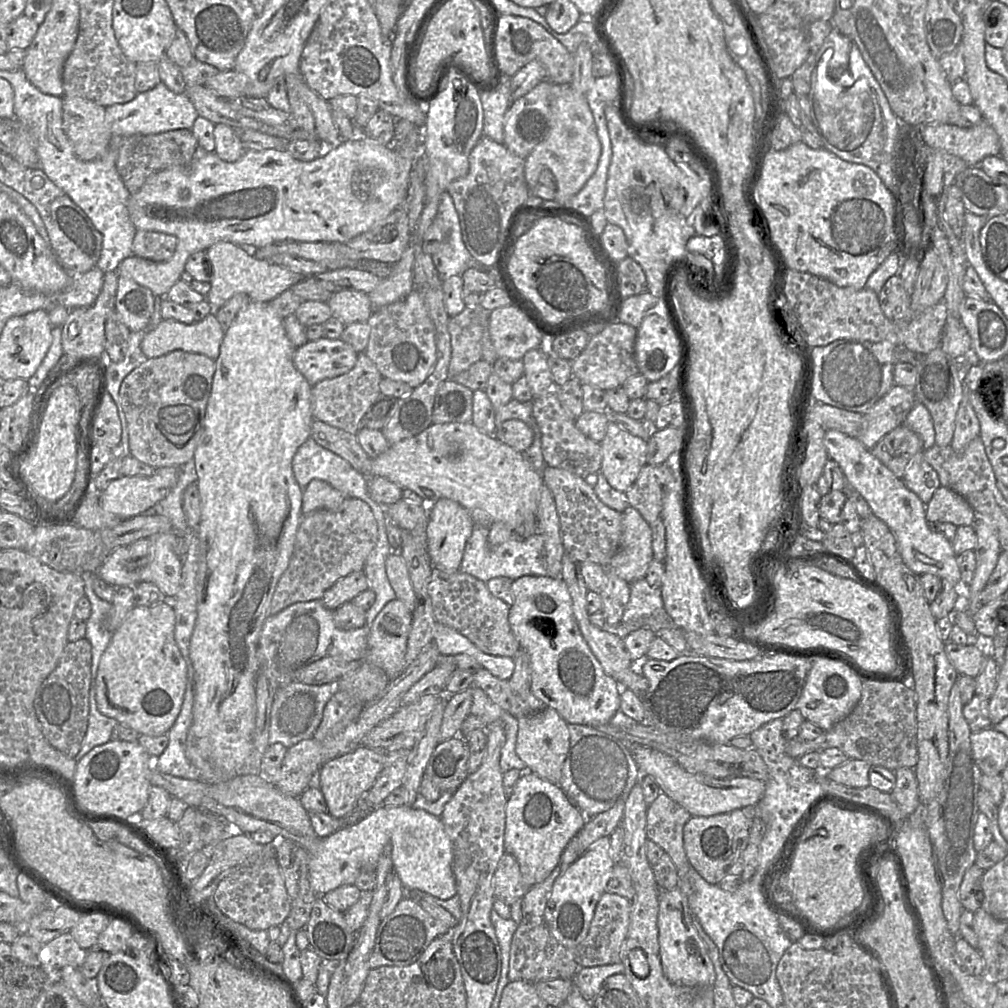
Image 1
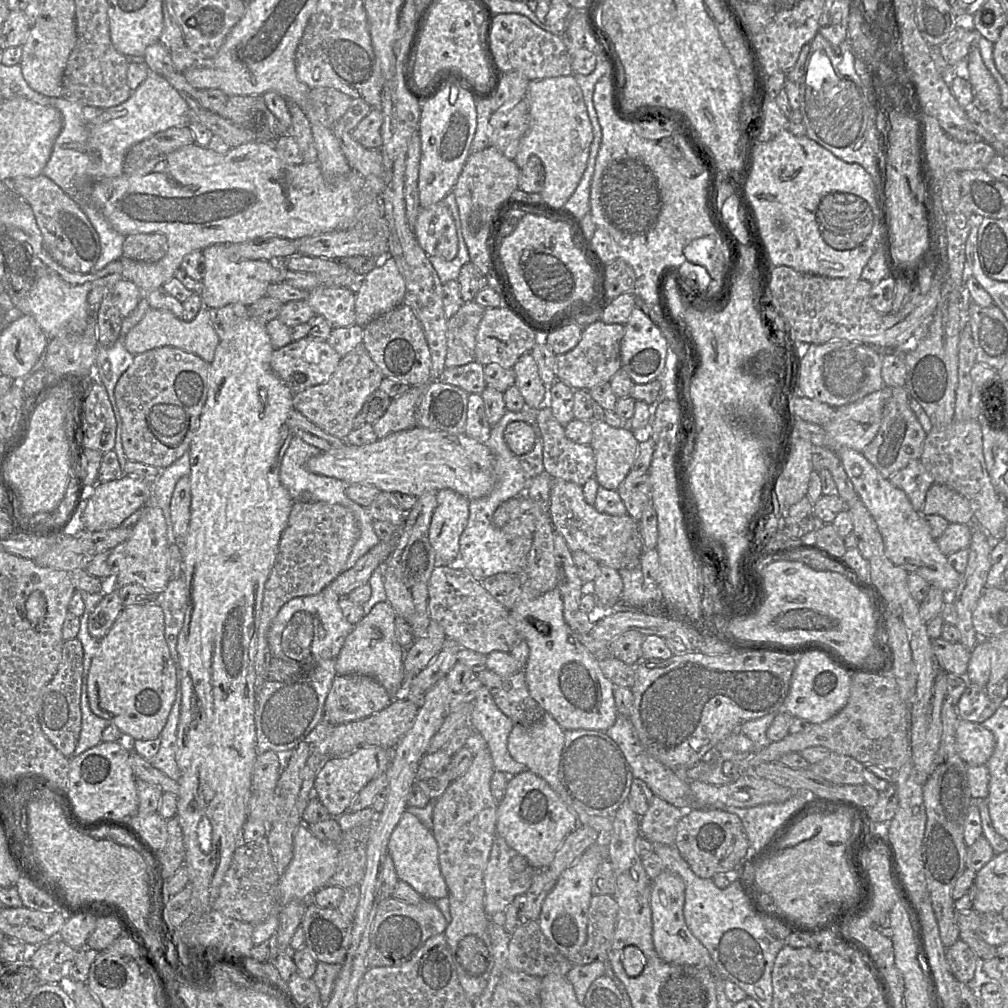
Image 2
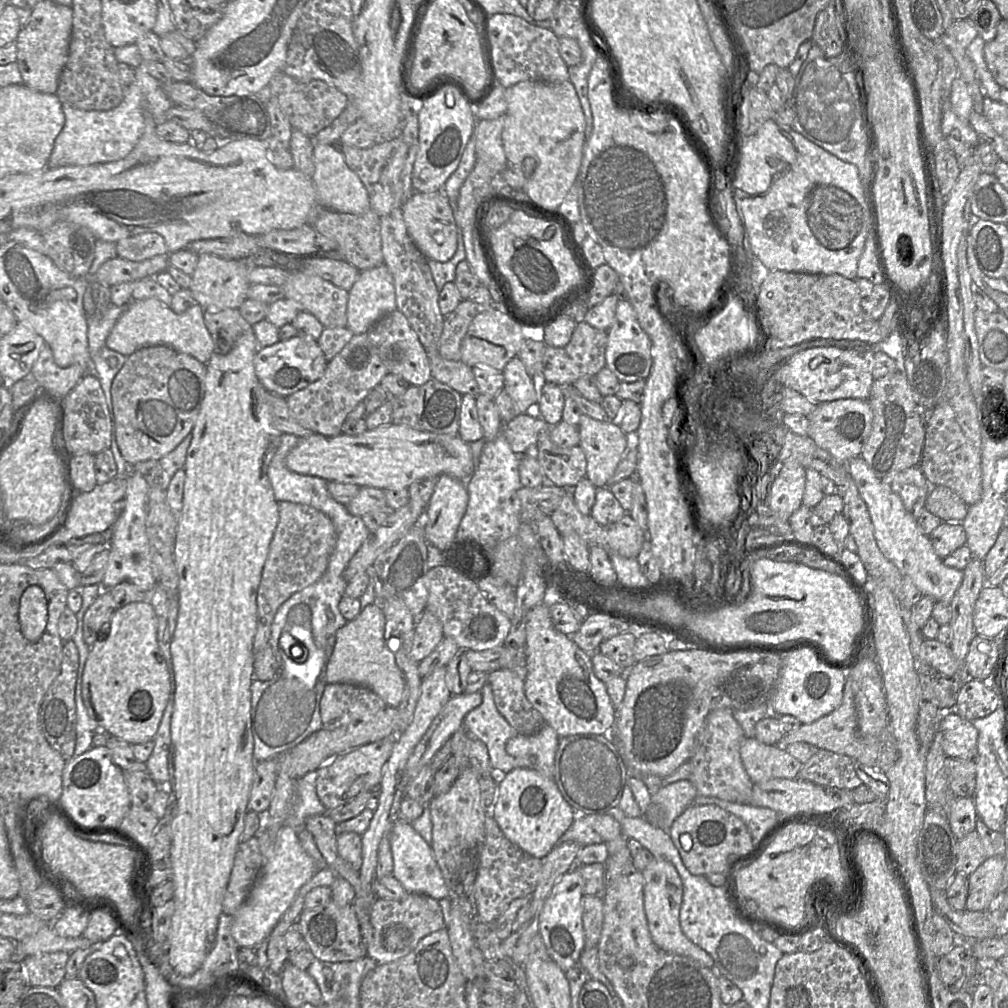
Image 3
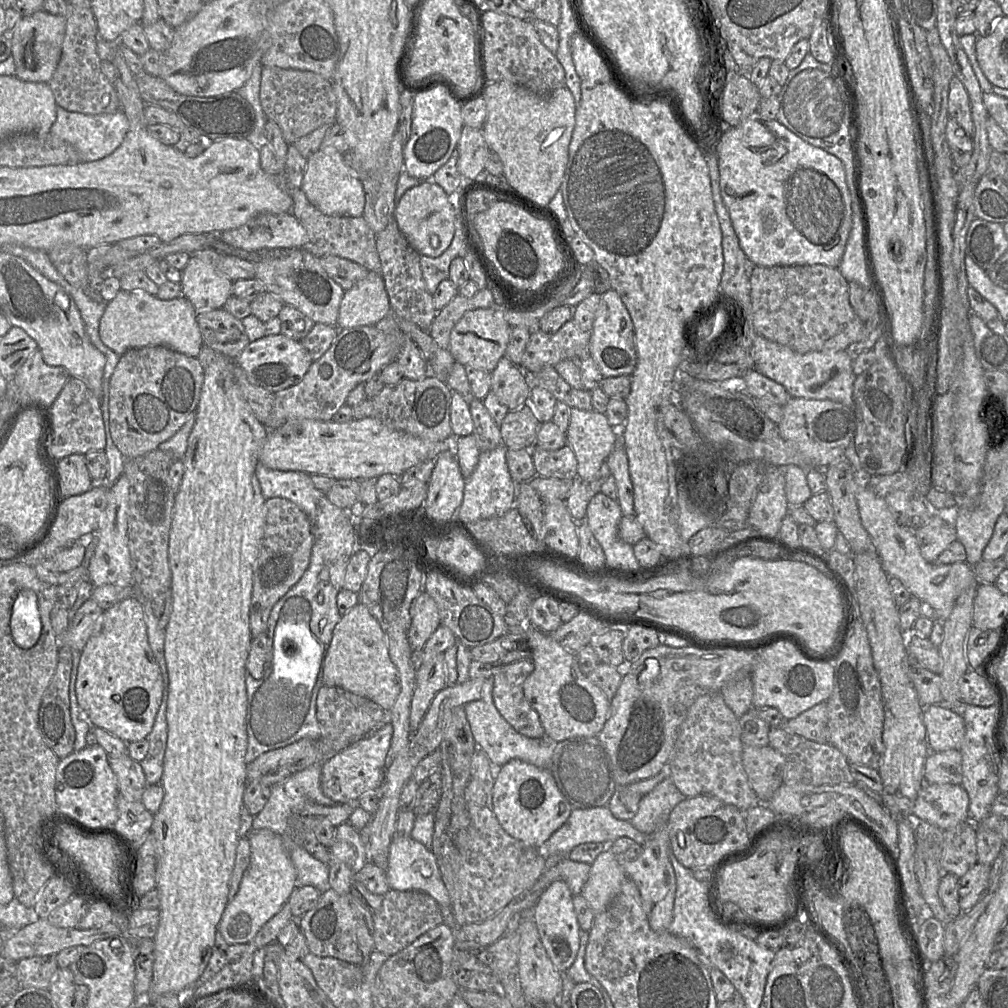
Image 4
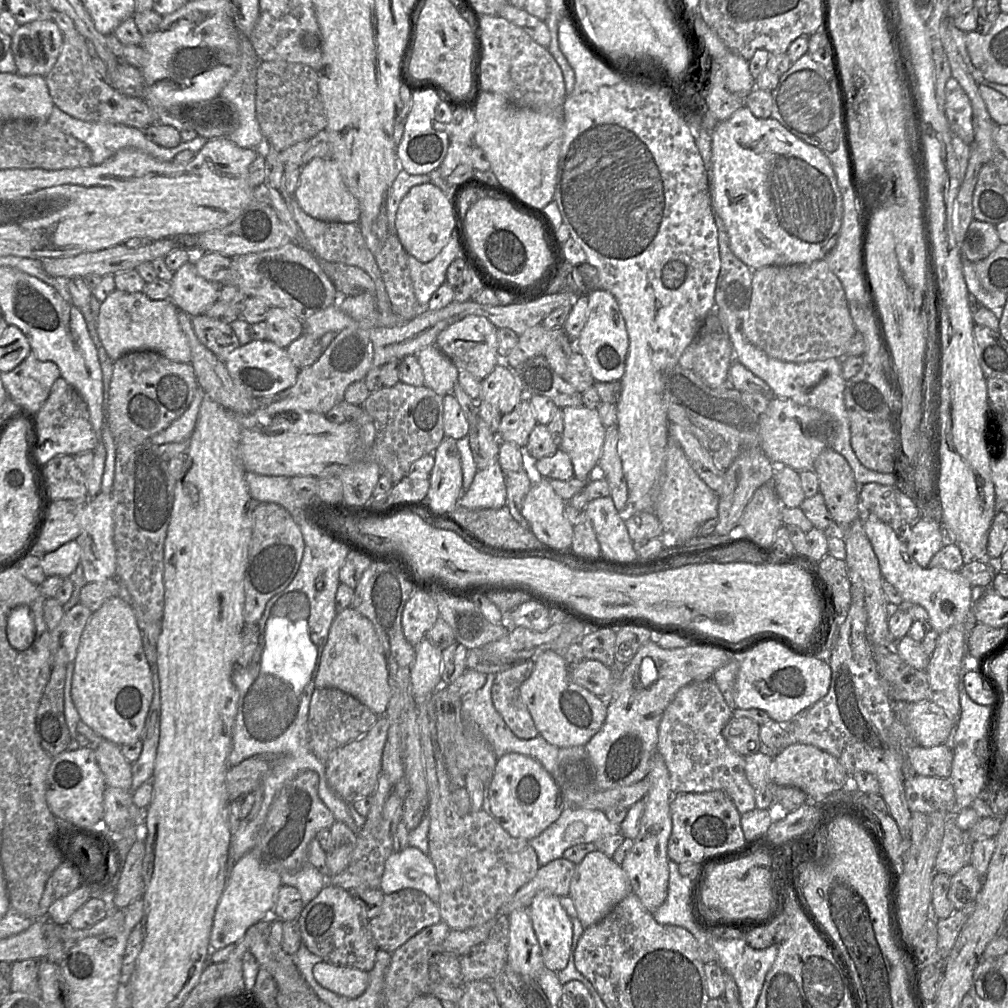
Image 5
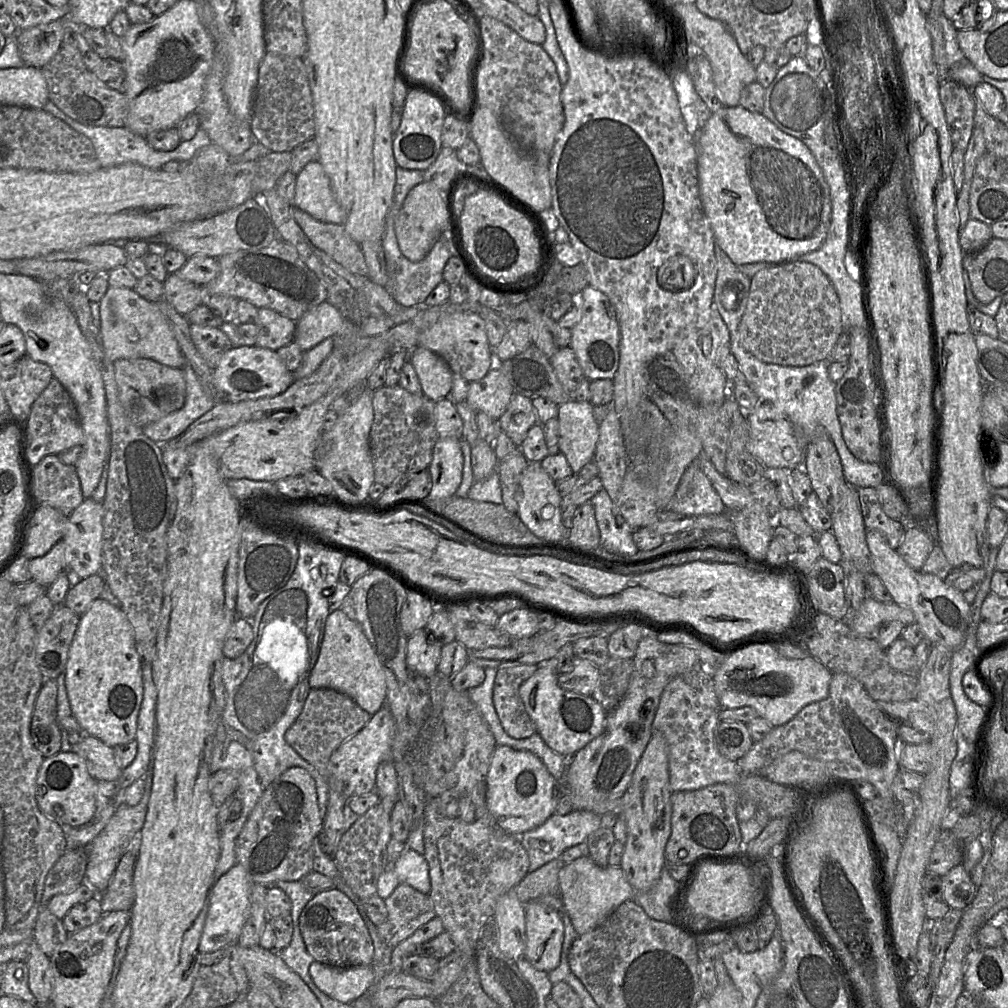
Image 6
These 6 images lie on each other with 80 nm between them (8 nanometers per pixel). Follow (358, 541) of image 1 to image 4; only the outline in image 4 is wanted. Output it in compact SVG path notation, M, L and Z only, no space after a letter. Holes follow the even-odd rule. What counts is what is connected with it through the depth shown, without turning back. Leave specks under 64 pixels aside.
M283 498L265 501L266 525L260 552L253 568L249 625L252 638L266 633L274 605L301 579L307 570L314 535L308 516L294 503Z

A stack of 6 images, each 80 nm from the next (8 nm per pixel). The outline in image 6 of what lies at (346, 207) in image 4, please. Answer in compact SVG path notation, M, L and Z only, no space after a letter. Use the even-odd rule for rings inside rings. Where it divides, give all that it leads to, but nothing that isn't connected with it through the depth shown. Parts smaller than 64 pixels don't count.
M317 160L309 162L297 175L293 206L324 223L344 225L346 222L346 213L337 202L330 179Z

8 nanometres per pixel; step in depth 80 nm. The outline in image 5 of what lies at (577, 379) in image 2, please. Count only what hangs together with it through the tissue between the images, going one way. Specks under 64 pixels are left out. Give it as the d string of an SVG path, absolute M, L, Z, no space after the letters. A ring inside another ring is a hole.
M538 324L519 335L518 343L506 356L506 363L510 368L515 368L533 356L544 356L545 348L550 343L561 345L567 354L576 350L574 341L567 336L563 327L547 329Z

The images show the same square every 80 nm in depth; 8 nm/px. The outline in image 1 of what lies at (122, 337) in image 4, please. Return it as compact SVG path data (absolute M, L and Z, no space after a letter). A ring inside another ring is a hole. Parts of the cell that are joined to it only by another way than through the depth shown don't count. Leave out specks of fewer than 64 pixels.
M214 313L192 324L162 319L145 334L140 347L147 358L180 349L203 354L216 360L224 333Z

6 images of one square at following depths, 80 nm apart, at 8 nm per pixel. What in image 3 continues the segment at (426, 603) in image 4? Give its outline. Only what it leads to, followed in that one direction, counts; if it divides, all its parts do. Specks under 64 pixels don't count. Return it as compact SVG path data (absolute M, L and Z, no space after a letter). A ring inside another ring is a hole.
M425 608L415 626L410 657L419 664L429 656L443 639L443 628L439 619Z

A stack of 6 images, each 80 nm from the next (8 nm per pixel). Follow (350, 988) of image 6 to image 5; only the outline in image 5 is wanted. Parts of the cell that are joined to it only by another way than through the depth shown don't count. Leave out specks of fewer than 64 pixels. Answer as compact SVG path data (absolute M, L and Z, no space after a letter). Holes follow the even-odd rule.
M328 962L313 967L315 980L325 989L347 998L357 998L368 986L369 974L354 967L336 966Z

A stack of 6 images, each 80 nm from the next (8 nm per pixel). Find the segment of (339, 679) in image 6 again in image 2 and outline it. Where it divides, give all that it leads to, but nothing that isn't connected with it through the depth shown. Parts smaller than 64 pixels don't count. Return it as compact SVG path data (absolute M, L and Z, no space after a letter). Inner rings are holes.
M386 601L376 604L354 625L336 659L336 675L362 674L377 680L394 700L402 692L406 651L396 638L396 613Z

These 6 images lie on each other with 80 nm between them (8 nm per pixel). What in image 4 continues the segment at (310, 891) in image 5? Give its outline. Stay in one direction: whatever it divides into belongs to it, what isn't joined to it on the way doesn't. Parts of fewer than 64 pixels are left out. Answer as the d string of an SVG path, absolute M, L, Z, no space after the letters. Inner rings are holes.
M290 844L290 857L297 871L298 886L312 886L320 892L329 889L327 864L314 858L299 844Z

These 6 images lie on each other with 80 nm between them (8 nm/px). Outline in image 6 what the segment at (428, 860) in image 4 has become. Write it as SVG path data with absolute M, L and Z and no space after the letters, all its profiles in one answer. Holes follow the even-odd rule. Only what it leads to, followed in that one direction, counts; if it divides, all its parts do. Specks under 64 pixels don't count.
M409 848L382 872L377 883L377 894L384 900L403 883L426 895L431 890L429 866L424 855Z

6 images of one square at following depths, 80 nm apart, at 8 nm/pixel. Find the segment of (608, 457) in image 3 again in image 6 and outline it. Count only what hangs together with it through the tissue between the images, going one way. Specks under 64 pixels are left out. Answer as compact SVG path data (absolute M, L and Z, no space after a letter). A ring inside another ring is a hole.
M570 399L558 406L559 451L562 452L573 473L594 459L599 438L599 424L590 402Z

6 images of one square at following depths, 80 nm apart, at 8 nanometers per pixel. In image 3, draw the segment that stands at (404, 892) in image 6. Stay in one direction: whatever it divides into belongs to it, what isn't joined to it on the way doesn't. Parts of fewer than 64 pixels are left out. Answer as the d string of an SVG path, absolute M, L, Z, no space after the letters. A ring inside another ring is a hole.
M407 893L398 900L376 899L371 906L370 922L373 928L367 945L368 957L378 965L396 961L410 953L427 935L446 928L438 901L423 894Z

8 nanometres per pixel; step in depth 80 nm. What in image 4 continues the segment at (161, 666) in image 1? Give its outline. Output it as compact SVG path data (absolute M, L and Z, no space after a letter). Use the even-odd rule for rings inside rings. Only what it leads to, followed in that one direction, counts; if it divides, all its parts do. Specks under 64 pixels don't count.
M127 598L105 610L81 652L75 692L77 702L94 727L101 728L126 743L141 741L150 733L163 698L163 678L148 641L142 602Z

